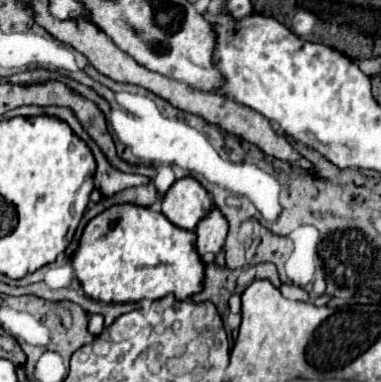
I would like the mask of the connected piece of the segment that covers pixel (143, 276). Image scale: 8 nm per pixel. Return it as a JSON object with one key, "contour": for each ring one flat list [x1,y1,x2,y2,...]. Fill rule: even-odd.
{"contour":[[113,205,83,231,73,269,83,291,101,303,135,303,169,293,183,301,203,289,205,265,195,249,195,233,179,229,163,213,137,205]]}

